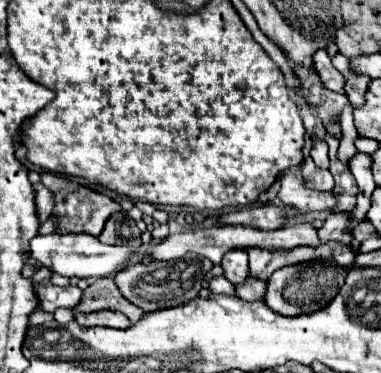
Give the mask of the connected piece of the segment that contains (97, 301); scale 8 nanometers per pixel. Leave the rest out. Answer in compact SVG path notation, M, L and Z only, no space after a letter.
M94 279L82 293L82 301L76 305L76 311L80 313L92 313L92 311L102 311L102 309L112 309L124 313L132 323L142 317L142 309L136 305L130 305L120 293L118 287L114 285L112 279Z

